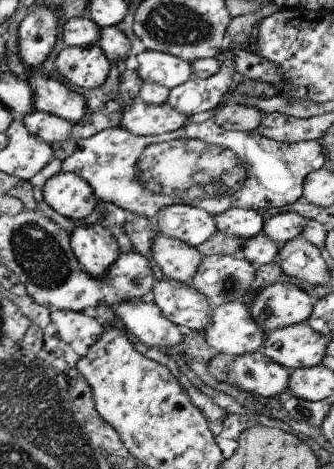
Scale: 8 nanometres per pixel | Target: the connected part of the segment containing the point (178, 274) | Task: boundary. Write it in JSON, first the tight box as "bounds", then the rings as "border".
{"bounds":[151,232,203,284],"border":[[[159,232],[151,248],[164,277],[191,284],[203,258],[195,247]]]}

